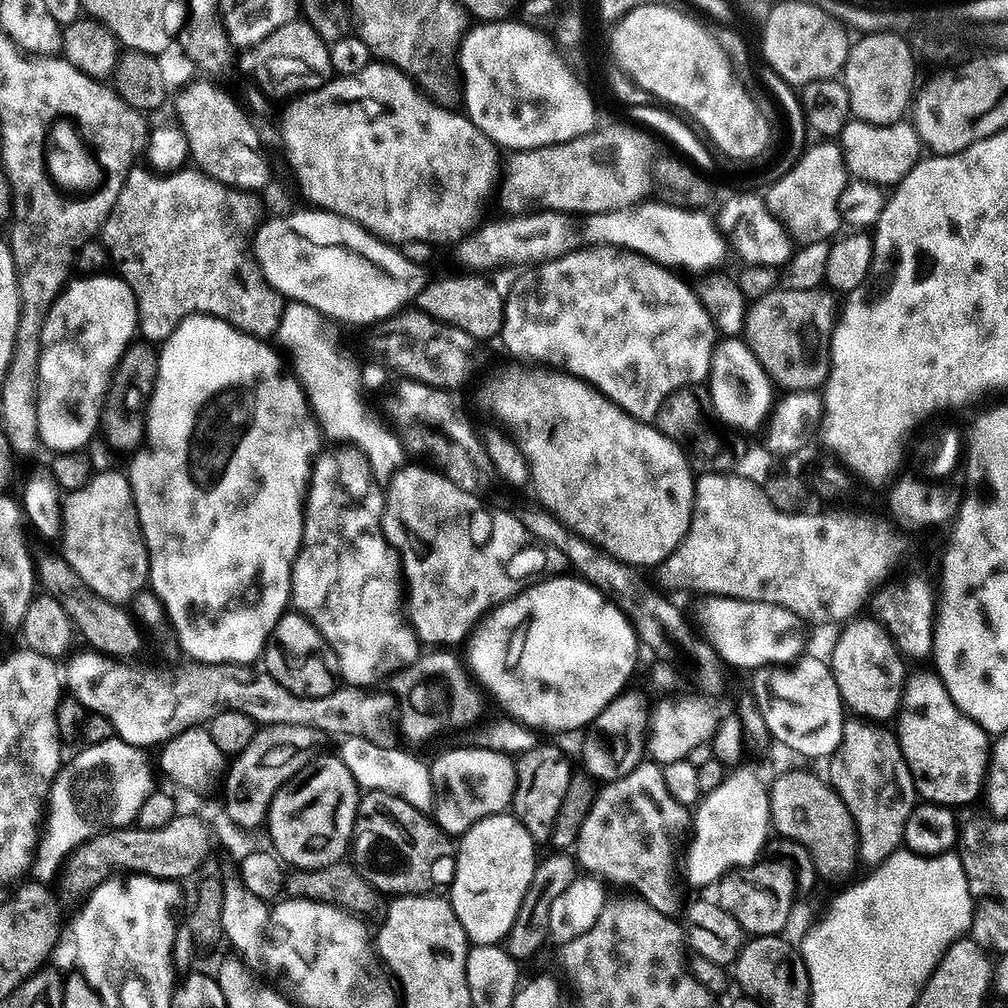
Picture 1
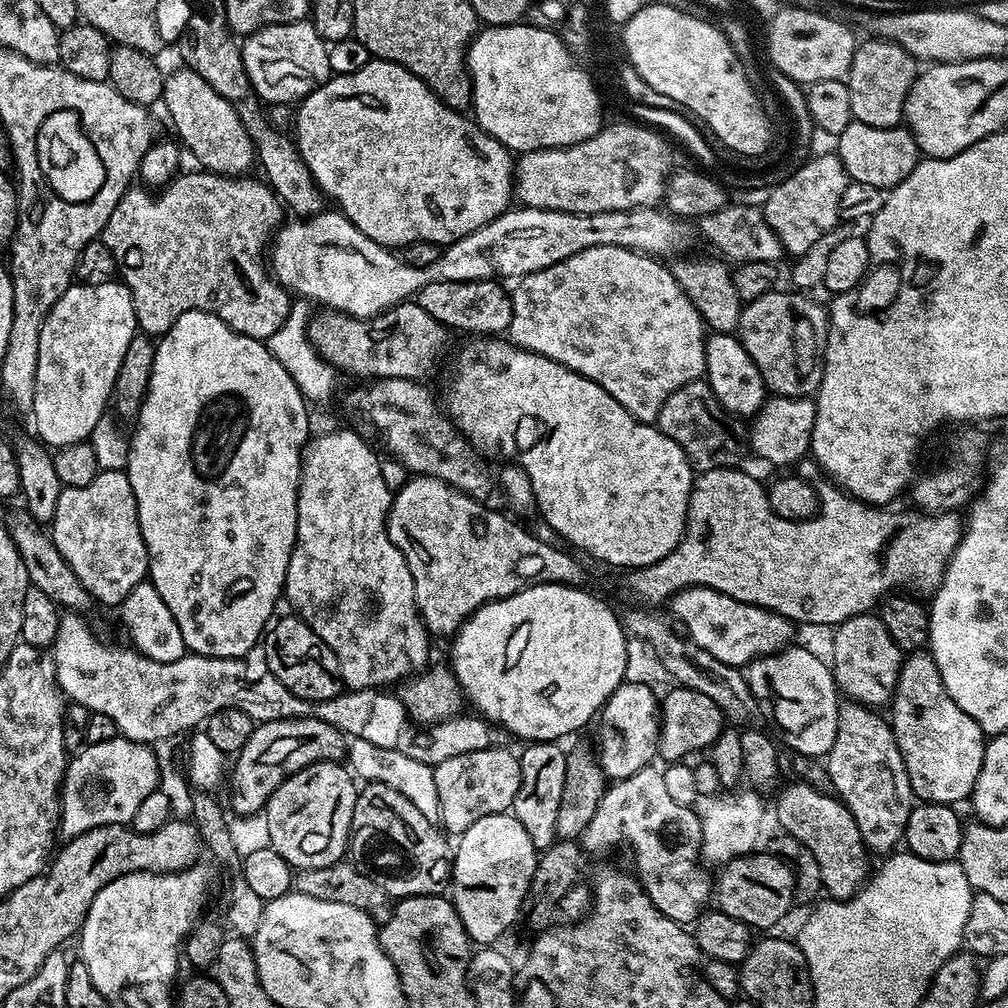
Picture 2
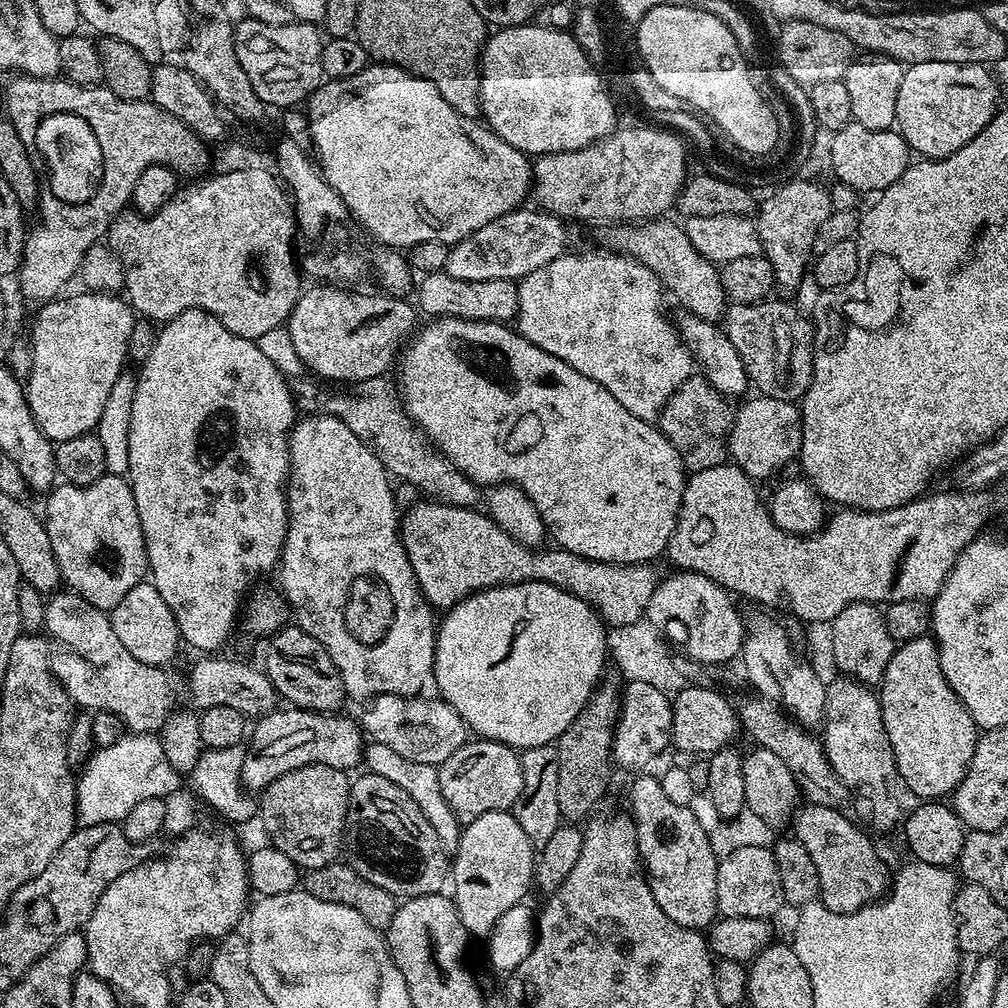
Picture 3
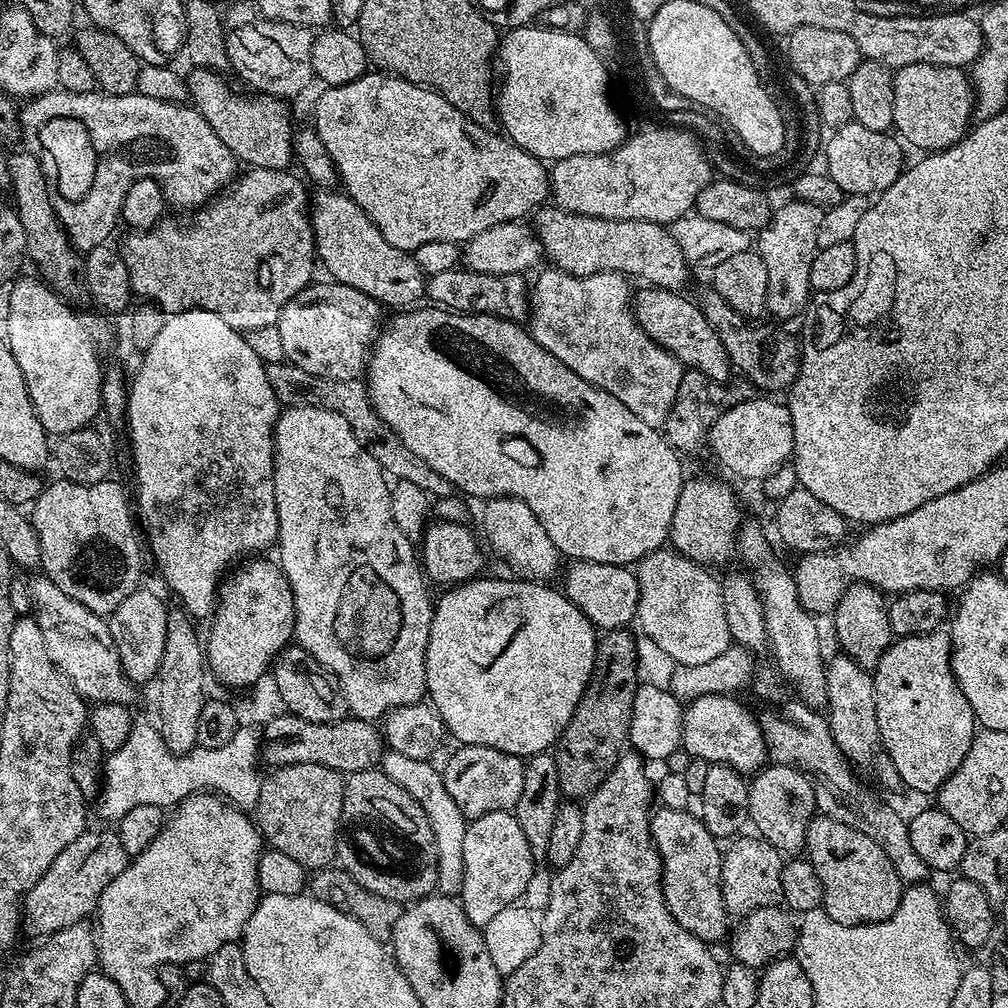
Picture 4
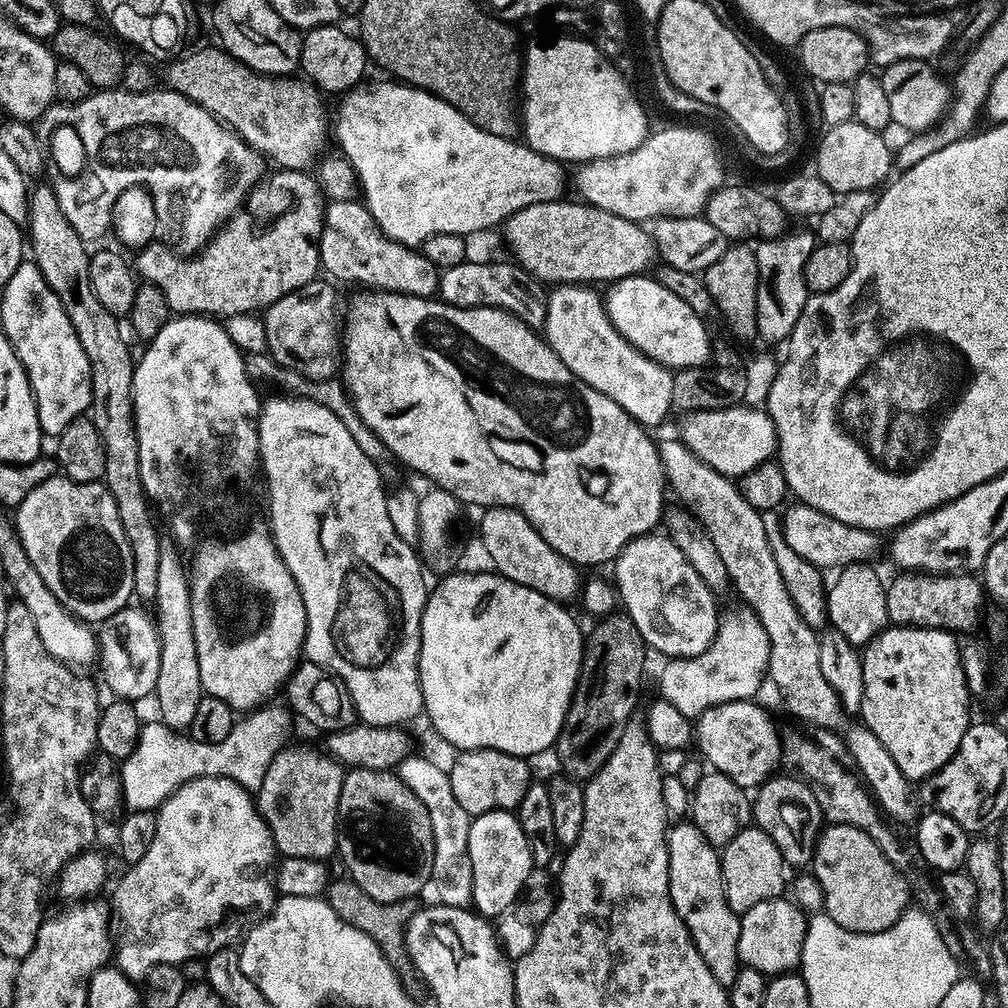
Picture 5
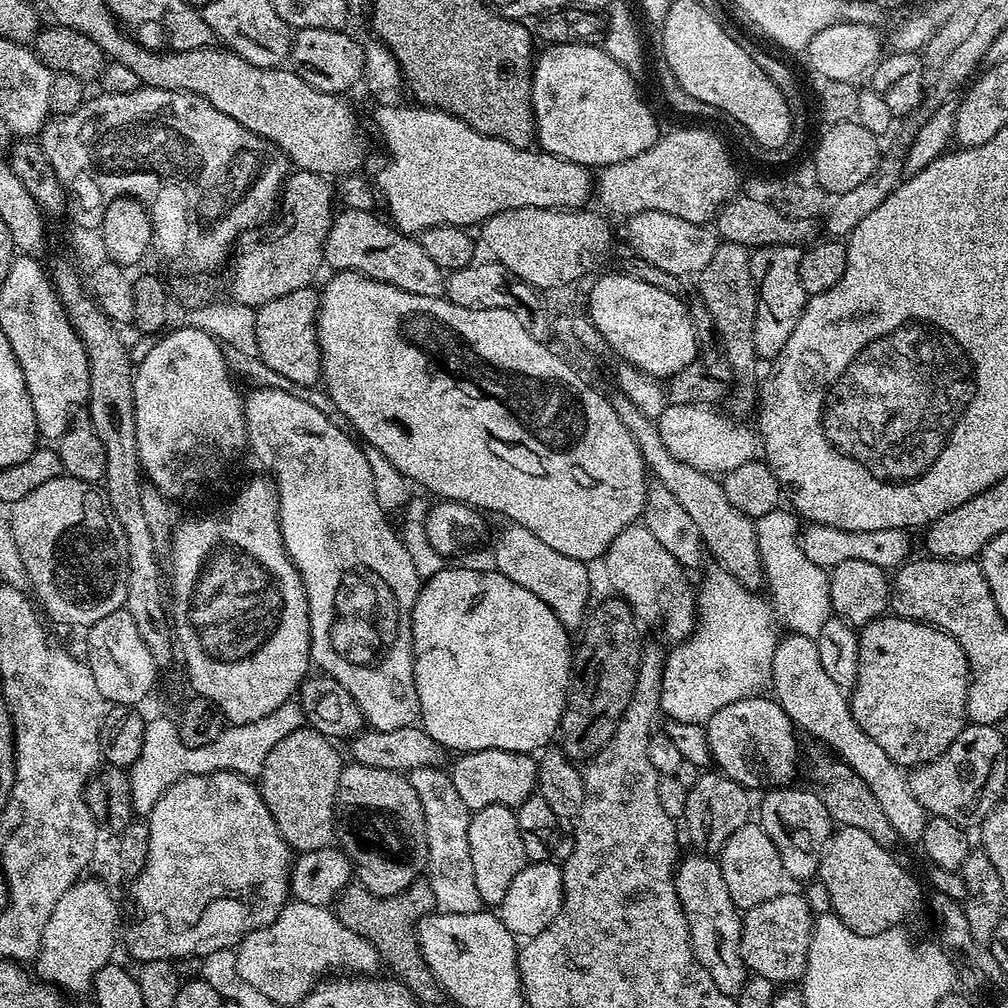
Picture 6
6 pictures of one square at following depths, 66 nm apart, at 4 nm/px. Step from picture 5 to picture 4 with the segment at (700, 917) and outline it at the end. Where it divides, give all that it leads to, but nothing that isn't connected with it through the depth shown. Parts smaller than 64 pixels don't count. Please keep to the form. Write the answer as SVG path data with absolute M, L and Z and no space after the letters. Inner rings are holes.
M660 806L653 811L650 822L652 841L656 844L656 850L660 855L660 884L664 888L666 906L670 914L690 934L694 934L705 944L715 945L715 940L720 940L729 935L730 914L722 902L722 848L717 837L710 834L710 830L704 825L704 821L692 810L670 810Z

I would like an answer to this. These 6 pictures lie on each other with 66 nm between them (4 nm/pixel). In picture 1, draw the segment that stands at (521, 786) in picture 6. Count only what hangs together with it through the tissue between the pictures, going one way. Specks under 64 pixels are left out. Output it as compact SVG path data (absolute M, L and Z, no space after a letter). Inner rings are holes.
M483 746L477 748L452 748L444 752L430 764L432 783L432 812L438 827L453 838L463 836L464 832L487 816L498 816L509 811L512 795L516 789L516 761L505 752L490 750Z

